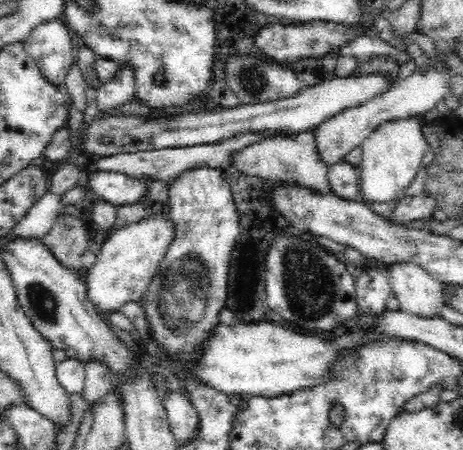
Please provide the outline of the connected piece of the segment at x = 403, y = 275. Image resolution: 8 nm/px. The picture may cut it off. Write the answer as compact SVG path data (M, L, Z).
M409 263L390 265L385 273L389 279L392 294L399 301L401 310L421 318L440 316L441 308L446 306L443 301L442 282L433 280L421 267Z

